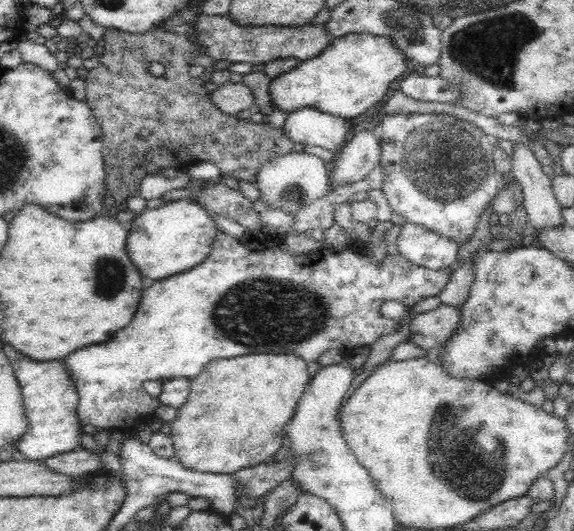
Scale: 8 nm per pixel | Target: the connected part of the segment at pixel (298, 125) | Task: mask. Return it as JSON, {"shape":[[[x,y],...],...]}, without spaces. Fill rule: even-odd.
{"shape":[[[310,106],[288,114],[283,126],[284,134],[293,142],[321,146],[333,153],[339,153],[345,146],[347,130],[347,123],[342,118]]]}

